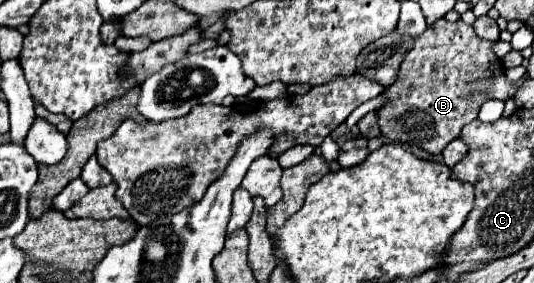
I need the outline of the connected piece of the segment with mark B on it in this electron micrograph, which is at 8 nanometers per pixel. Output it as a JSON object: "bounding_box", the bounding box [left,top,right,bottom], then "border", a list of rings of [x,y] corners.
{"bounding_box":[377,19,515,155],"border":[[[441,19],[415,39],[413,51],[401,63],[397,83],[383,95],[389,97],[389,103],[377,111],[381,133],[395,143],[417,145],[437,155],[459,137],[461,127],[477,119],[485,101],[505,101],[515,95],[515,87],[507,83],[505,69],[493,53],[493,43],[477,37],[475,29],[461,19],[457,23]]]}

